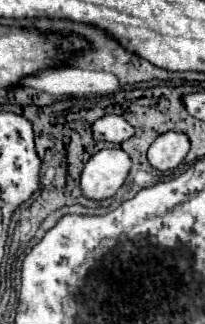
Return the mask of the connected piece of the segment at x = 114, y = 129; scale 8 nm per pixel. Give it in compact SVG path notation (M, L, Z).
M104 115L98 121L94 121L90 125L94 139L98 141L110 141L110 143L122 143L126 139L130 139L134 135L134 129L130 123L126 123L126 119L122 119L120 115Z

